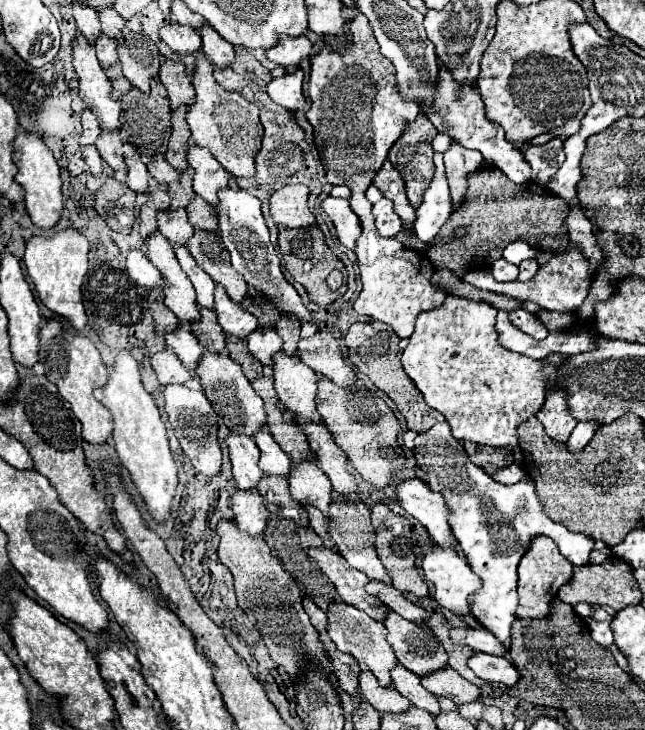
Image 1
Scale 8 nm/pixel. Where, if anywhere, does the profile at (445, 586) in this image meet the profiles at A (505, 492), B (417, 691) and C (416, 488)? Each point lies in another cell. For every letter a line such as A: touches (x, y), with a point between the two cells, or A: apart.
A: touches (475, 593)
B: apart
C: touches (445, 547)

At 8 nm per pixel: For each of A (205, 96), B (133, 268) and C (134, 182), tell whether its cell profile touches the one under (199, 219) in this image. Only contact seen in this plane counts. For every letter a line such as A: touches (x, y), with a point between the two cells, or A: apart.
A: apart
B: apart
C: apart

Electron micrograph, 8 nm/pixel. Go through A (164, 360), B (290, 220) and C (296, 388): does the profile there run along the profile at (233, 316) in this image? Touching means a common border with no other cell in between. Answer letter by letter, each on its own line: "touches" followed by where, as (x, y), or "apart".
A: apart
B: apart
C: apart

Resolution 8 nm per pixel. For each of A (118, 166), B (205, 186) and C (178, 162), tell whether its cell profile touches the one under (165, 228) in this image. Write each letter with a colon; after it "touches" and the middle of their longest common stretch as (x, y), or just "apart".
A: apart
B: apart
C: apart

